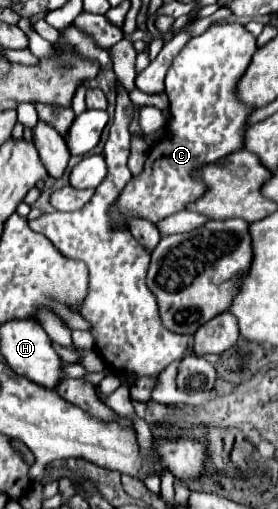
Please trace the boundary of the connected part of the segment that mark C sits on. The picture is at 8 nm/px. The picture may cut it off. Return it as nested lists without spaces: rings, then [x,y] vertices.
[[[224,21],[214,23],[206,33],[192,37],[178,53],[166,75],[166,93],[170,99],[166,139],[152,145],[142,173],[134,175],[124,191],[120,191],[108,213],[114,229],[128,227],[130,219],[148,219],[158,225],[166,215],[184,211],[208,191],[206,183],[194,177],[194,173],[244,149],[244,133],[248,129],[246,119],[254,107],[238,99],[238,81],[242,79],[244,69],[248,69],[256,49],[256,37],[242,23]]]

